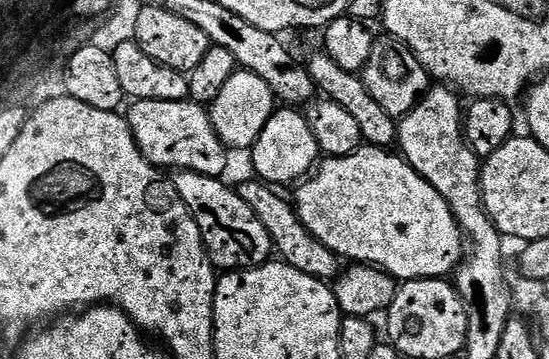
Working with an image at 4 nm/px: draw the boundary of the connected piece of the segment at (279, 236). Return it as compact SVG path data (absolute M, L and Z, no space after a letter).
M261 180L253 181L237 183L236 189L244 200L244 204L248 204L248 208L252 208L252 212L256 212L256 216L260 216L260 224L264 224L264 228L268 228L268 236L274 241L277 257L281 261L287 262L292 268L296 268L313 278L337 279L340 274L338 255L333 254L324 244L320 244L320 240L316 240L316 236L312 236L312 232L308 232L308 228L304 228L297 209L287 199L286 203L278 195L281 193L273 185Z

